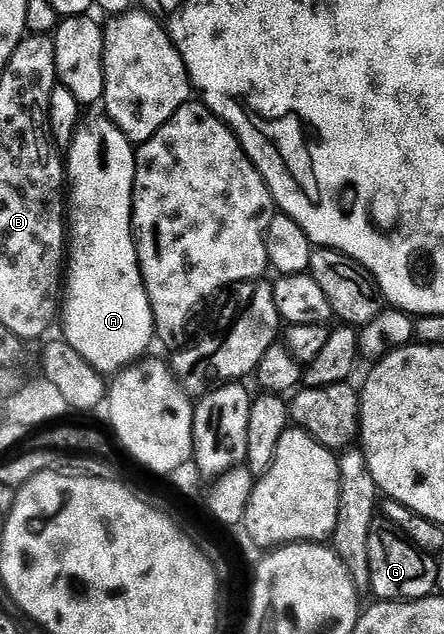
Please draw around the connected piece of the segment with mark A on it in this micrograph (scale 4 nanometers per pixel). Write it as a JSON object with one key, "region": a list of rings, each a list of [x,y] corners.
{"region":[[[110,117],[82,118],[81,124],[75,131],[75,137],[71,141],[71,147],[65,157],[65,173],[69,178],[69,260],[65,265],[65,308],[61,313],[61,325],[63,321],[62,336],[75,350],[85,358],[98,373],[115,375],[127,368],[128,365],[140,360],[148,352],[151,341],[156,340],[155,320],[149,303],[149,295],[143,286],[143,272],[139,266],[139,251],[135,248],[135,231],[133,228],[133,202],[135,199],[135,149],[133,142],[113,124]]]}

